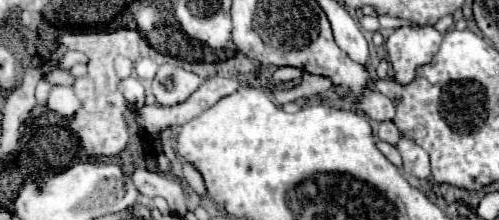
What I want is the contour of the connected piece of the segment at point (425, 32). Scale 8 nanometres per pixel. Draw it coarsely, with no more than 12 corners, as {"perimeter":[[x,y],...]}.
{"perimeter":[[401,26],[387,38],[395,80],[409,84],[431,62],[443,34]]}

